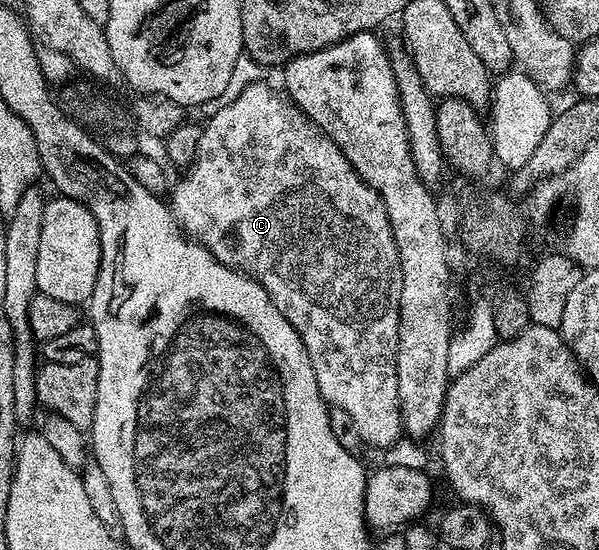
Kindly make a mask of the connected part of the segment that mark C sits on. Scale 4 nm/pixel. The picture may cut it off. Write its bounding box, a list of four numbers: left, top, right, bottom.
[170,82,404,448]

